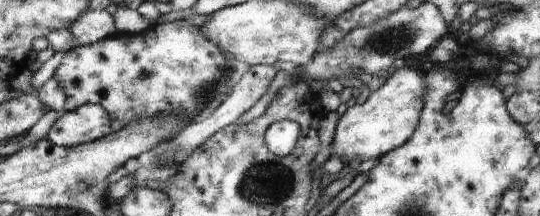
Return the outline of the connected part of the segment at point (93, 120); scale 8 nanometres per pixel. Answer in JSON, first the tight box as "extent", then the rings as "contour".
{"extent":[47,104,114,147],"contour":[[[88,104],[59,118],[47,138],[56,145],[76,147],[114,133],[112,114],[103,105]]]}

